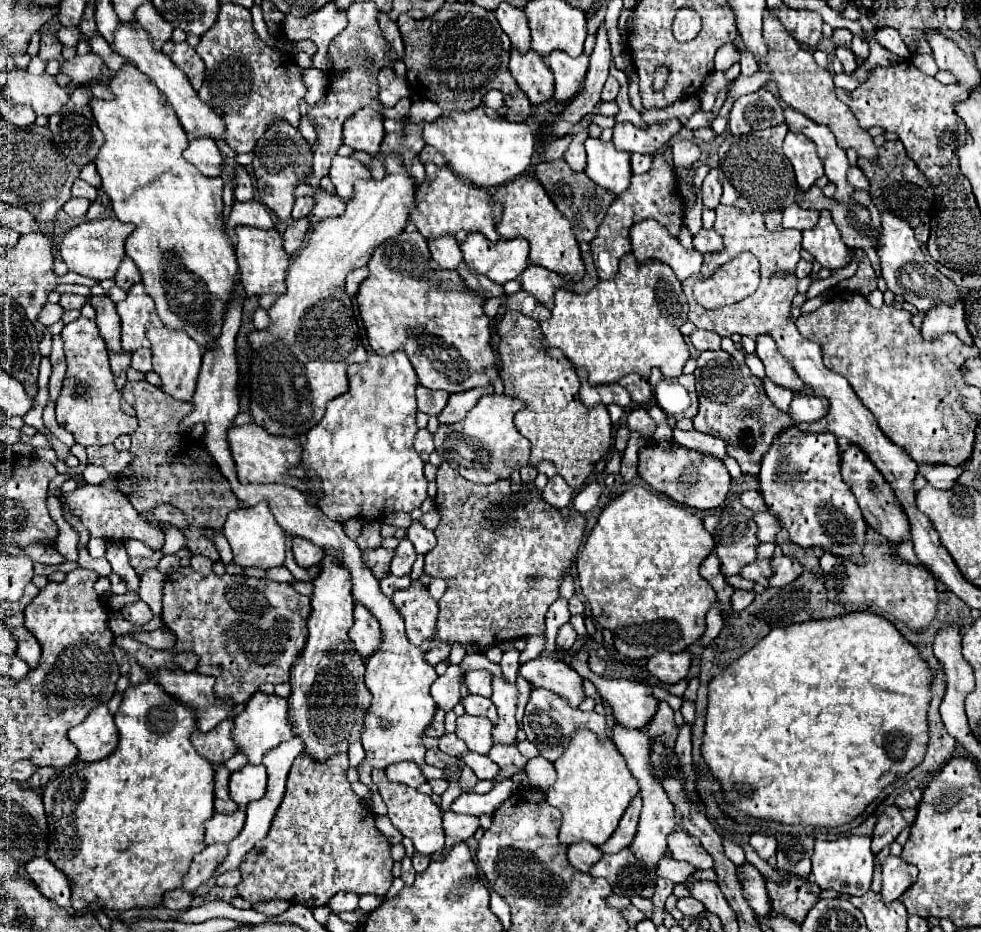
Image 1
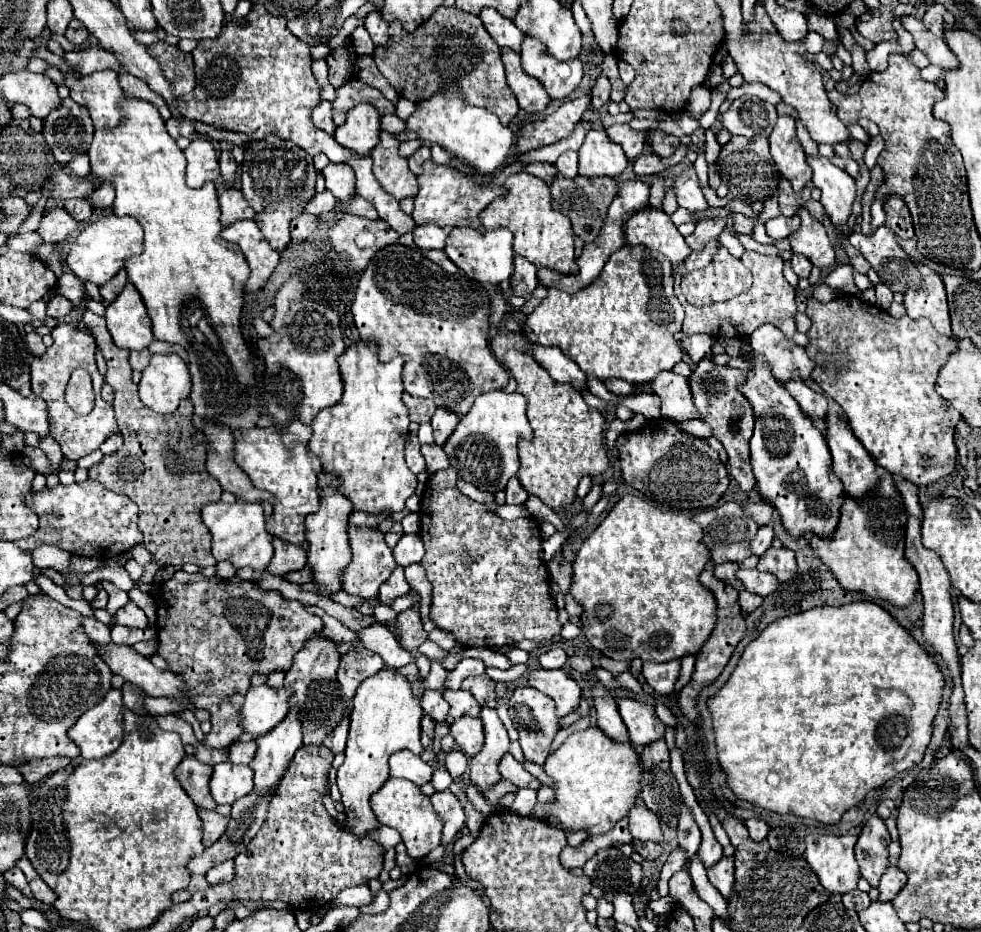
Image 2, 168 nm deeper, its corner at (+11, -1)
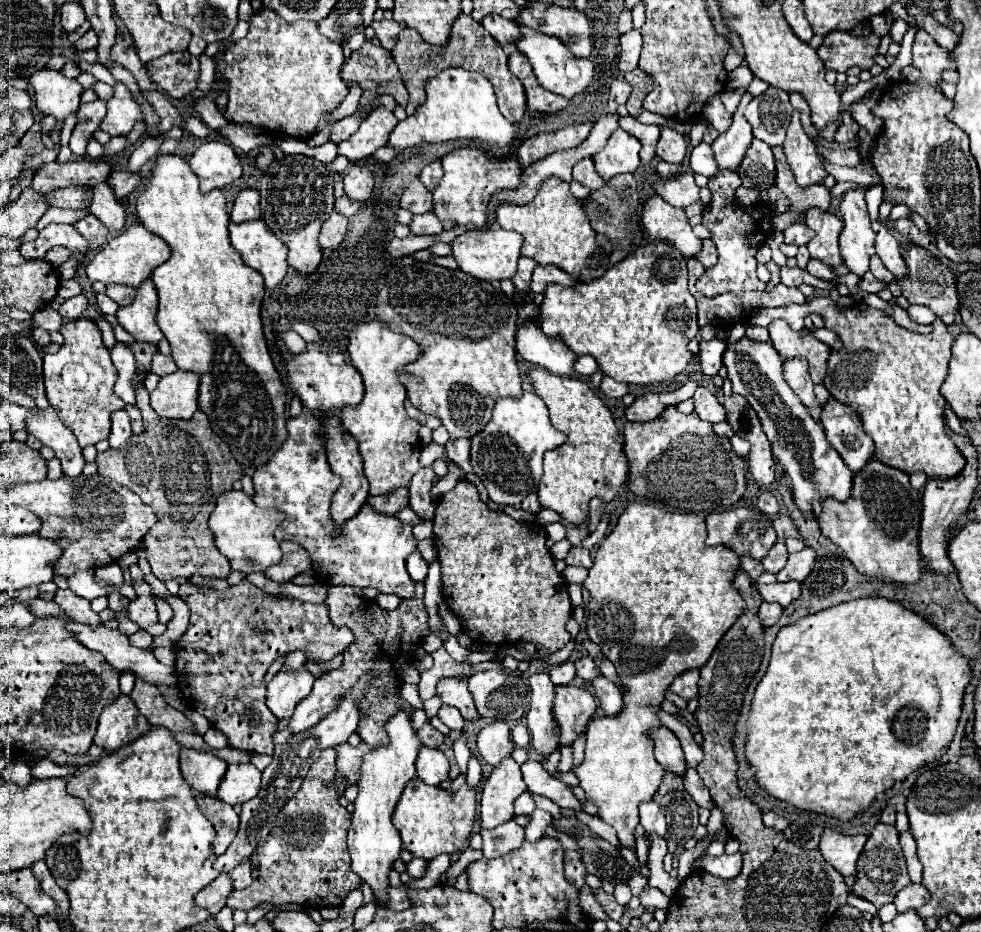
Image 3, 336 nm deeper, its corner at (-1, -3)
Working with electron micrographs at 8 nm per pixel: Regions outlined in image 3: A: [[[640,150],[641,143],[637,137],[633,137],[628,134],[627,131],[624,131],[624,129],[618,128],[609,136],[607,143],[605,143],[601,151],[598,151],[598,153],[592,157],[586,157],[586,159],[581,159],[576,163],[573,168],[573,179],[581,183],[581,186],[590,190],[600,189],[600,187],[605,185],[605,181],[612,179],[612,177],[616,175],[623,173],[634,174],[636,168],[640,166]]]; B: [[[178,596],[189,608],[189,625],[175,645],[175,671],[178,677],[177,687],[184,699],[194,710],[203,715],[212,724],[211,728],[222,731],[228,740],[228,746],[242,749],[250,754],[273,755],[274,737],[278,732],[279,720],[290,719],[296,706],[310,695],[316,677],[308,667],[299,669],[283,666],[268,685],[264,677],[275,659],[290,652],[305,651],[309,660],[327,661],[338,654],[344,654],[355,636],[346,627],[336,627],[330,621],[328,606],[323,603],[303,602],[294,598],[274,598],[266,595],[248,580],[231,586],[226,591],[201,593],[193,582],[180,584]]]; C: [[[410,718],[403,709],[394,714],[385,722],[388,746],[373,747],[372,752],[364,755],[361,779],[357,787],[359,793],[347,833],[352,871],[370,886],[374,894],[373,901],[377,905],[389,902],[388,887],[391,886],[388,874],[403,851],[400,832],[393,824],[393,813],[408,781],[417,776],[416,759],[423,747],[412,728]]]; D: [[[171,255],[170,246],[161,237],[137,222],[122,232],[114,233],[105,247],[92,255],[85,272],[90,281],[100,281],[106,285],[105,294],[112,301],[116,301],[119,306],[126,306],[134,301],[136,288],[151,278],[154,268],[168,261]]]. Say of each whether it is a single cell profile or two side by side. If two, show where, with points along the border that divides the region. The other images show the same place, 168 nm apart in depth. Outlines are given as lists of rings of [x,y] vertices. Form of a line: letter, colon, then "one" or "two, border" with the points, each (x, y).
A: two, border (591, 157), (597, 174), (604, 182)
B: two, border (267, 685), (264, 697), (265, 705), (278, 720)
C: one
D: two, border (106, 285), (108, 283), (118, 283), (135, 288)

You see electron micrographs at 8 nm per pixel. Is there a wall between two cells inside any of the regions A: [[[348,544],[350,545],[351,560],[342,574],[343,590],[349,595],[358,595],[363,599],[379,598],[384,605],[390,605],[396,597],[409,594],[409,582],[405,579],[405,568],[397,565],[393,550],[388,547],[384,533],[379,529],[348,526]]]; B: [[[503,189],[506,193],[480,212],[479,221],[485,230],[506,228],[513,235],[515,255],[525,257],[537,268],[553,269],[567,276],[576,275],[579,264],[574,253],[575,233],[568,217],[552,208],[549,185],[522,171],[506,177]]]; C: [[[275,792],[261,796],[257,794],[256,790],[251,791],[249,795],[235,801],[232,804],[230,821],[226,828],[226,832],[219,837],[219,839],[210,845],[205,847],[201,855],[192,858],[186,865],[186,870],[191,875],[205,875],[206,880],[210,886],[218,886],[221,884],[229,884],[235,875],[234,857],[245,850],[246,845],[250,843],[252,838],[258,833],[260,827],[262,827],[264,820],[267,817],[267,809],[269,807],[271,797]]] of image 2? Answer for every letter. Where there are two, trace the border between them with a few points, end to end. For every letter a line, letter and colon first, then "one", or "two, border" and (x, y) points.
A: two, border (397, 565), (380, 585), (378, 590), (379, 597)
B: one
C: two, border (233, 860), (228, 859), (216, 864), (205, 875)

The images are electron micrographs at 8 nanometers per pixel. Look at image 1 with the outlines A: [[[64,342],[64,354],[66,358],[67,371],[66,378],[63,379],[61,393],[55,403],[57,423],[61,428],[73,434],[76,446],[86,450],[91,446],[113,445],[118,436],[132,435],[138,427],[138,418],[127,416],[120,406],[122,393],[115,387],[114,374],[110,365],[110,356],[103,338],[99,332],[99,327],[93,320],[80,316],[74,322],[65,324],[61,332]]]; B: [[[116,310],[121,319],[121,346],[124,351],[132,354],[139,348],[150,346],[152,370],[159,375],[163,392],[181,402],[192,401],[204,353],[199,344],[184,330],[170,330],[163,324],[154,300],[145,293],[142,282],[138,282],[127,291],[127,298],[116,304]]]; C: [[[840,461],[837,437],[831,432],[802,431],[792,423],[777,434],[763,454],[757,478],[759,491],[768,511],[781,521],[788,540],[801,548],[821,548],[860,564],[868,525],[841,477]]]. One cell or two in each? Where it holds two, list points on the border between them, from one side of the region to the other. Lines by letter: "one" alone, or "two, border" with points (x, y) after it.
A: one
B: two, border (163, 324), (161, 327), (152, 327), (145, 334), (149, 345)
C: one

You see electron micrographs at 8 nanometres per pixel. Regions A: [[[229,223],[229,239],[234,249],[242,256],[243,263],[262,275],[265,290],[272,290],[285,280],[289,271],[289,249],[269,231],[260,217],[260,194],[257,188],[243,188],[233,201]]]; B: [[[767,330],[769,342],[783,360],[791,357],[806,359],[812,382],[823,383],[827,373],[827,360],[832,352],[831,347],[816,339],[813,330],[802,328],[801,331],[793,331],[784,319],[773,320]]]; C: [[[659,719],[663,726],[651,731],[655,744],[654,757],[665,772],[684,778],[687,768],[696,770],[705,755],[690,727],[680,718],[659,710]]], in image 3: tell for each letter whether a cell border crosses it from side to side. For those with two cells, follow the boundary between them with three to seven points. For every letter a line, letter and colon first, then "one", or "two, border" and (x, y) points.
A: two, border (259, 218), (238, 223), (231, 222)
B: one
C: two, border (662, 726), (666, 726), (679, 740), (687, 767)

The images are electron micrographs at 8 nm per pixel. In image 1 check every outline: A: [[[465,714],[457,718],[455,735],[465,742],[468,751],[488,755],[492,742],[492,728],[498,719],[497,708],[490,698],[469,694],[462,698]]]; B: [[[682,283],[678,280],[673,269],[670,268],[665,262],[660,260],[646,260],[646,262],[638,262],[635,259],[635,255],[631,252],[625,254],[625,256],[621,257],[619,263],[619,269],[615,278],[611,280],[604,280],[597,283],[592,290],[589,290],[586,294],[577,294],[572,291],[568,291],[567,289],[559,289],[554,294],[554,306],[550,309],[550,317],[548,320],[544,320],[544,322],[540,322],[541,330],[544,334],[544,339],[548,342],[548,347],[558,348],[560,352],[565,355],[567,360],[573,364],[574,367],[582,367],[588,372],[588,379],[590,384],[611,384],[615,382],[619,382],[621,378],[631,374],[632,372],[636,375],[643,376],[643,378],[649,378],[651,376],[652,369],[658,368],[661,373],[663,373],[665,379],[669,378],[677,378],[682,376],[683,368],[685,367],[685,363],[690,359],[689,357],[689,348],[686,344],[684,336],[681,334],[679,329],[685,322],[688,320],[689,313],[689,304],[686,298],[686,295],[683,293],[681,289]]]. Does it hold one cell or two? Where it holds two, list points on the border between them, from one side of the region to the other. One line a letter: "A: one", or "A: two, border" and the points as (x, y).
A: two, border (465, 713), (487, 717), (493, 723)
B: one

